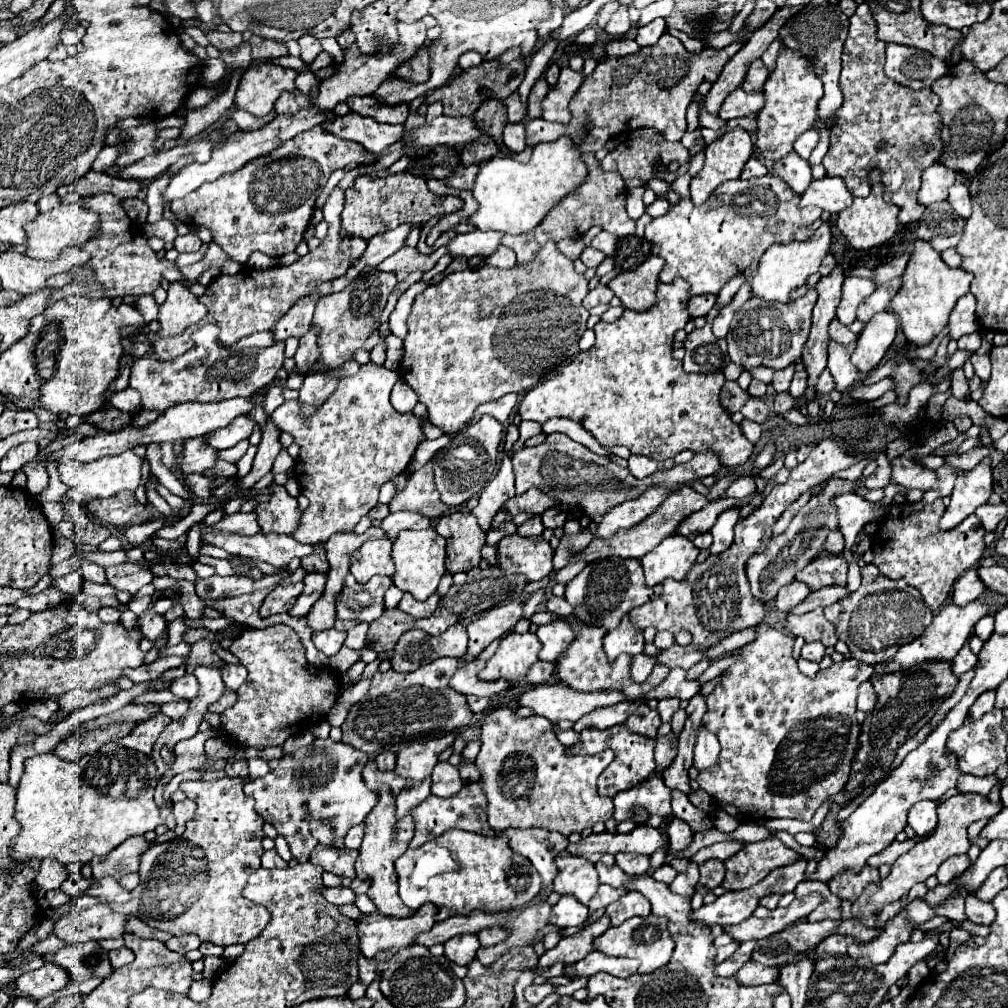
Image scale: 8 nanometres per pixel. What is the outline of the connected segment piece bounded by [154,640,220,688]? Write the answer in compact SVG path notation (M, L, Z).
M200 640L196 644L192 644L192 652L188 654L188 662L180 668L174 668L174 670L168 670L158 682L154 682L158 688L164 686L164 680L172 680L172 678L178 678L178 676L184 676L184 674L192 674L196 666L204 664L204 666L218 666L220 664L220 658L212 652L210 648L210 640Z

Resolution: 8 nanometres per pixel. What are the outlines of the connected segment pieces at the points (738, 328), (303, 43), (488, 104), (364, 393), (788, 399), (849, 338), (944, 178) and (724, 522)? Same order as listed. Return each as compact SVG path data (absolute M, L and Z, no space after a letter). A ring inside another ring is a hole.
M810 286L808 294L790 300L788 304L778 302L764 302L760 298L750 298L742 310L732 320L728 340L728 354L734 364L744 366L746 370L756 366L768 366L774 370L782 370L790 364L798 364L802 356L802 348L808 340L810 332L810 320L812 320L812 308L816 302L816 290Z
M302 36L300 40L298 40L298 44L300 44L300 48L302 48L302 54L300 54L300 58L306 62L306 64L312 64L312 60L322 52L322 44L320 44L320 40L318 38L314 38L314 36Z
M486 100L474 114L476 124L484 128L500 146L502 146L502 130L508 124L506 112L504 112L504 102L502 100Z
M368 362L360 366L358 374L340 378L336 390L310 420L300 420L300 402L284 402L272 412L270 420L276 424L276 428L290 432L294 436L294 442L302 448L294 466L294 476L300 484L302 494L310 500L310 506L304 510L300 518L302 524L294 534L298 542L316 546L328 542L328 538L336 532L352 532L360 518L376 506L380 486L388 478L398 476L406 470L416 444L424 440L424 434L420 420L414 414L398 414L390 404L391 391L398 378L397 371Z
M786 392L786 394L776 394L776 400L774 400L774 414L784 414L788 412L790 408L794 408L794 398Z
M836 318L830 322L830 338L834 342L838 342L838 344L844 344L844 346L848 346L848 344L858 340L858 336L848 326L840 324L840 320L836 320Z
M934 164L922 172L922 186L918 192L918 202L922 206L930 206L934 202L948 198L948 188L954 184L956 172L944 168L942 164Z
M732 508L732 510L724 510L718 516L716 524L710 530L710 534L714 536L714 542L710 546L710 554L720 554L730 548L730 544L734 540L734 526L738 522L738 514L740 514L740 510Z

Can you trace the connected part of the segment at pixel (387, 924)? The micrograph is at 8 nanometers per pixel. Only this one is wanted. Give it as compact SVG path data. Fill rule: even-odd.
M424 904L410 918L392 918L382 916L378 912L362 916L358 920L358 936L360 950L364 950L366 958L374 958L382 950L400 950L416 942L416 936L428 932L436 922L436 906Z

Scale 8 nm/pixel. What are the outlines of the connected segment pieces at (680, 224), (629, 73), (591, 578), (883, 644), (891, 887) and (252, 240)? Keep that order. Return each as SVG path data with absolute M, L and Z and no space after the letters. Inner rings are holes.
M688 173L678 177L672 188L680 194L680 202L646 226L652 254L666 260L660 282L668 284L682 278L690 284L690 296L718 294L732 276L760 260L772 244L792 242L796 230L812 226L822 214L816 206L800 208L800 196L776 176L724 182L702 206L690 200L690 181Z
M666 32L660 36L658 44L640 48L640 52L632 56L604 58L598 62L596 70L584 78L584 84L572 98L572 120L568 124L556 124L544 118L526 122L528 146L568 136L580 152L596 152L604 148L610 138L646 126L660 130L666 140L676 142L686 132L686 108L698 92L698 86L706 80L716 82L724 64L740 48L742 44L734 42L724 50L704 46L698 54L694 54L688 52L678 38Z
M608 558L608 560L596 560L592 564L586 564L586 568L570 584L566 584L564 596L572 604L574 608L572 616L580 624L602 626L606 630L614 630L628 612L658 598L660 594L662 594L660 584L652 588L644 584L644 572L642 572L640 560Z
M874 564L862 568L862 584L856 592L824 608L824 616L836 626L838 640L846 642L852 658L864 664L876 664L890 660L902 644L908 644L922 636L932 622L932 610L924 604L916 588L904 584L904 580L888 580L880 576Z
M958 794L948 798L946 802L938 804L938 826L936 830L922 838L910 852L906 852L904 856L900 856L892 868L890 874L880 880L878 884L870 884L870 888L866 888L860 898L852 904L852 916L866 928L874 928L878 914L882 912L884 904L892 904L896 900L900 900L904 894L908 894L908 890L918 884L918 882L926 882L926 878L934 876L940 868L940 864L954 856L954 854L966 854L970 848L970 842L966 838L966 828L976 822L978 818L992 818L1002 810L1000 804L992 804L988 798L980 796L980 794Z
M312 128L308 132L302 132L296 138L288 140L286 144L276 148L276 152L252 160L240 172L228 172L214 182L202 184L198 190L190 192L188 196L184 196L180 200L172 200L170 210L180 222L184 222L188 226L204 226L204 228L212 230L214 242L220 244L220 248L240 264L246 264L248 256L256 250L260 250L268 256L280 258L288 252L294 252L296 246L300 244L302 234L308 228L310 216L314 212L314 202L320 196L322 188L326 186L330 174L338 168L346 168L352 162L370 164L376 160L378 158L374 154L364 154L364 148L360 148L360 144L332 136L332 134L324 132L322 128Z

